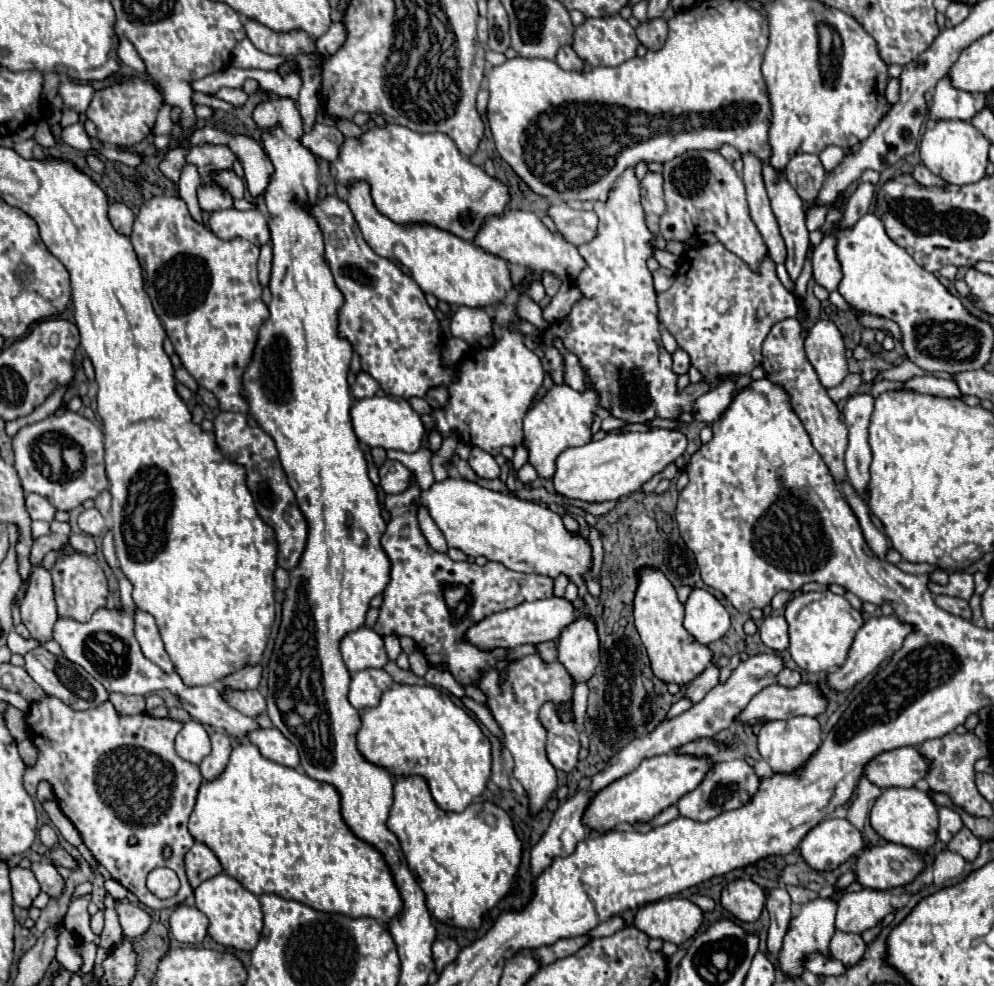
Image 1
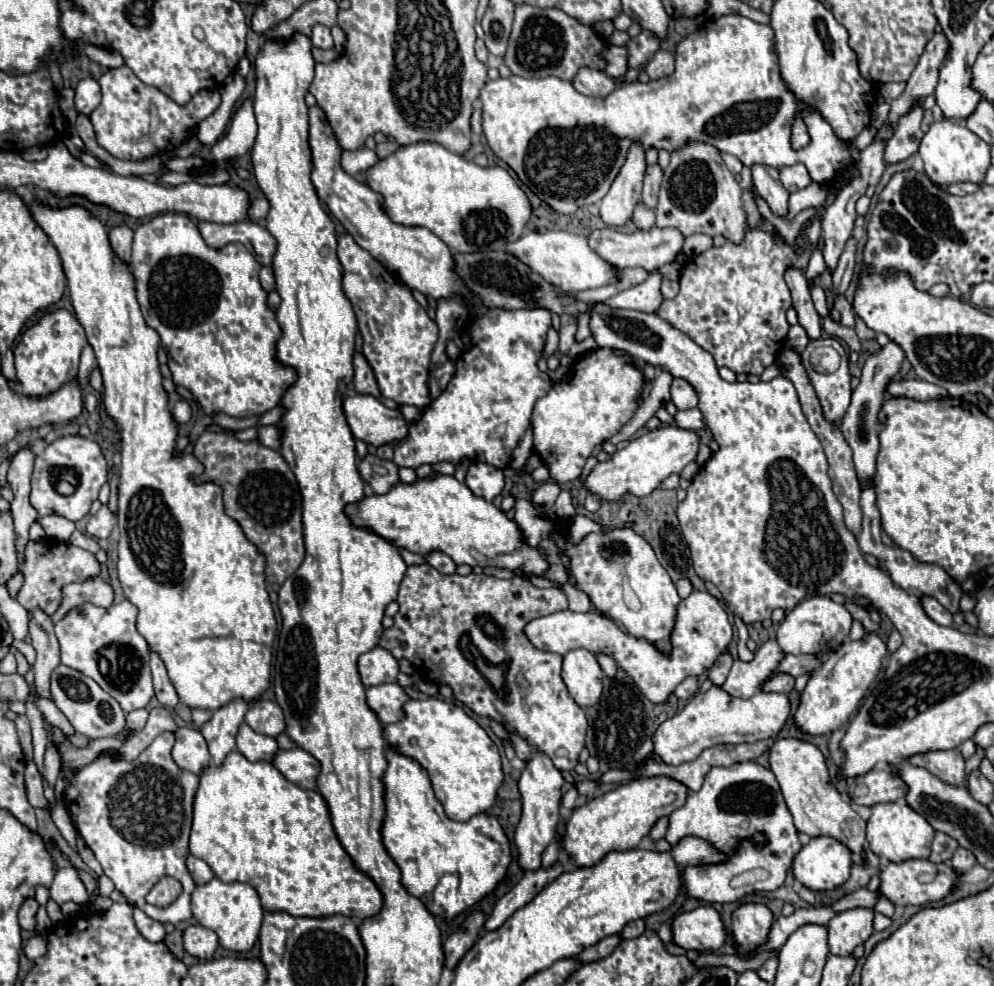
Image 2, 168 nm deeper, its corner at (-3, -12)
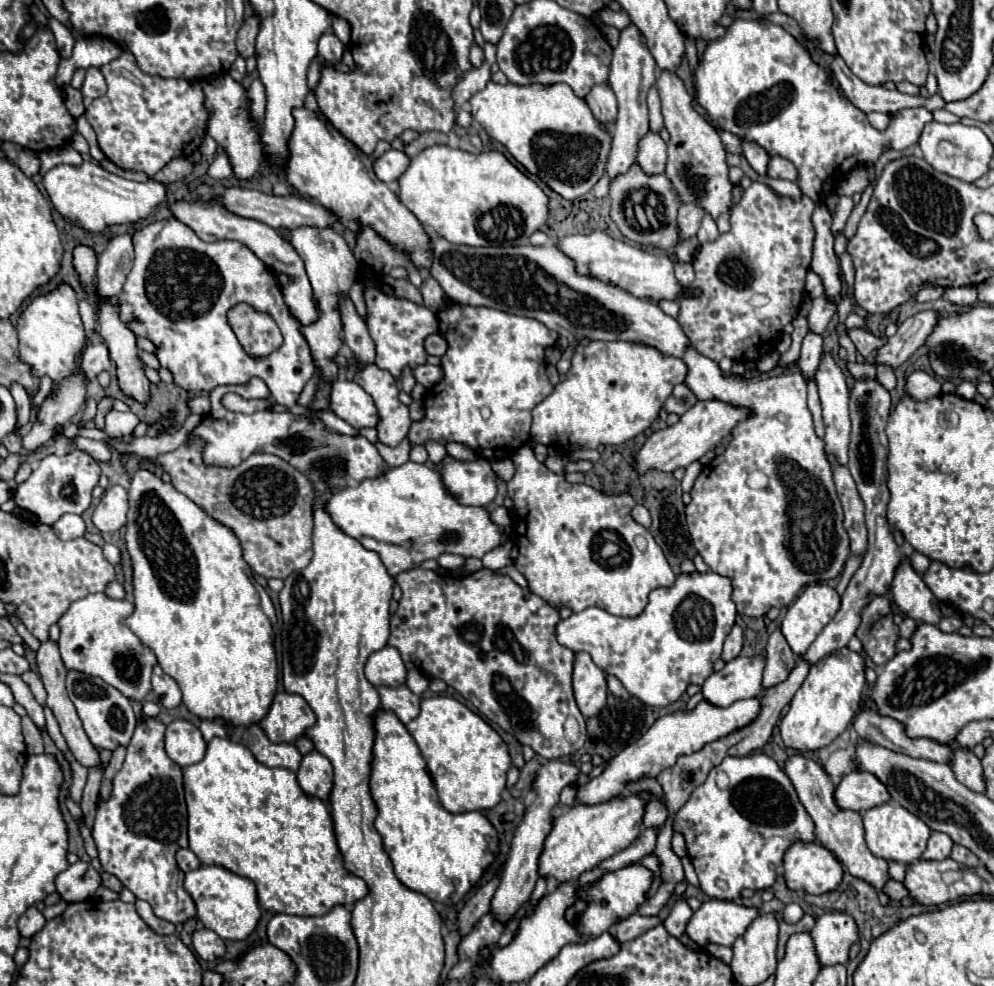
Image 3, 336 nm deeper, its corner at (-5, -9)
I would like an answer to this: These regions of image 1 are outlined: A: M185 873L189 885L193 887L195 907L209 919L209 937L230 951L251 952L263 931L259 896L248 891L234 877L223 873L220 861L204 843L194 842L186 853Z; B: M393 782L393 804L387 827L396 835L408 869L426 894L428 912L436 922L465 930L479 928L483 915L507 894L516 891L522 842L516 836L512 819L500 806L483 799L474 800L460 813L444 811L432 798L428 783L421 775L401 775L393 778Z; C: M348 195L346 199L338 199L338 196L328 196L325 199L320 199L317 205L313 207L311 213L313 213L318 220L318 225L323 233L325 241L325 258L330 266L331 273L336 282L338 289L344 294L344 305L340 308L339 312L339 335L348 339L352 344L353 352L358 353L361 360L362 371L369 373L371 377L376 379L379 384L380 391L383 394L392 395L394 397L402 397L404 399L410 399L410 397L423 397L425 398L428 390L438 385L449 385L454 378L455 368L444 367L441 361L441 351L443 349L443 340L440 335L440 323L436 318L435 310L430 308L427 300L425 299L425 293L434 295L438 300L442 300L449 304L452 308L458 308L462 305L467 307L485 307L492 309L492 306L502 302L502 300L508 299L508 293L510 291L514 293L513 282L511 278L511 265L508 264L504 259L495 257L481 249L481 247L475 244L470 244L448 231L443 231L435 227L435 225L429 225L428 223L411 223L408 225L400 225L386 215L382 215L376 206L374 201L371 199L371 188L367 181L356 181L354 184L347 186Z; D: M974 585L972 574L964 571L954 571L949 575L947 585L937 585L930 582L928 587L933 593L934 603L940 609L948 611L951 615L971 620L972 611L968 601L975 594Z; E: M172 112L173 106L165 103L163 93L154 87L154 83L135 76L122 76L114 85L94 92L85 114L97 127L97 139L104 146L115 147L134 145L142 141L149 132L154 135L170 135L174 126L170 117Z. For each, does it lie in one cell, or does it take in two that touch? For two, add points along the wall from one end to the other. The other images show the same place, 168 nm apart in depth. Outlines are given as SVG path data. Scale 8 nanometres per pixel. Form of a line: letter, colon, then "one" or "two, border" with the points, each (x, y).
A: two, border (222, 872), (202, 880), (193, 888)
B: one
C: two, border (343, 200), (367, 244), (375, 252), (391, 260), (407, 274), (424, 294)
D: two, border (933, 595), (949, 594), (964, 598), (967, 601)
E: two, border (164, 102), (157, 111), (152, 131)

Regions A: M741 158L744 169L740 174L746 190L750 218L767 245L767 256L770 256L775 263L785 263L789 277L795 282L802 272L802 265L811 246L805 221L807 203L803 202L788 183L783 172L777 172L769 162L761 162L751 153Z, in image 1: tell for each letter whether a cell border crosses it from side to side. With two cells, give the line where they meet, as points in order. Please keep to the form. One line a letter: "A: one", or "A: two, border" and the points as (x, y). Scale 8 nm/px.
A: two, border (762, 162), (761, 177), (769, 198), (770, 208), (786, 249), (785, 262)

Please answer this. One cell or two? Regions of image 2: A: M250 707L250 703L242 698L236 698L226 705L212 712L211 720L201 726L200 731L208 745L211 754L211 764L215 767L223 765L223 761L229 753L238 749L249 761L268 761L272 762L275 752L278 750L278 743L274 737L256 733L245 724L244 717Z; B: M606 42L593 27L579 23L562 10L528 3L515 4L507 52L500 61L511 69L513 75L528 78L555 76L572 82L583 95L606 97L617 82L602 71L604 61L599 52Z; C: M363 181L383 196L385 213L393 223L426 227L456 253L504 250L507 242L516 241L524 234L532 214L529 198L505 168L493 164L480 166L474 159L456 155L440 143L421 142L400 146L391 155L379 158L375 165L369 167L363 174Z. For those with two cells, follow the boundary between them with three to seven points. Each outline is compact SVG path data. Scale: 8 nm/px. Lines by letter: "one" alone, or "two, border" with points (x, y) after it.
A: two, border (244, 722), (238, 728), (235, 736), (235, 746), (237, 748)
B: two, border (601, 70), (583, 65), (571, 79), (572, 81)
C: one

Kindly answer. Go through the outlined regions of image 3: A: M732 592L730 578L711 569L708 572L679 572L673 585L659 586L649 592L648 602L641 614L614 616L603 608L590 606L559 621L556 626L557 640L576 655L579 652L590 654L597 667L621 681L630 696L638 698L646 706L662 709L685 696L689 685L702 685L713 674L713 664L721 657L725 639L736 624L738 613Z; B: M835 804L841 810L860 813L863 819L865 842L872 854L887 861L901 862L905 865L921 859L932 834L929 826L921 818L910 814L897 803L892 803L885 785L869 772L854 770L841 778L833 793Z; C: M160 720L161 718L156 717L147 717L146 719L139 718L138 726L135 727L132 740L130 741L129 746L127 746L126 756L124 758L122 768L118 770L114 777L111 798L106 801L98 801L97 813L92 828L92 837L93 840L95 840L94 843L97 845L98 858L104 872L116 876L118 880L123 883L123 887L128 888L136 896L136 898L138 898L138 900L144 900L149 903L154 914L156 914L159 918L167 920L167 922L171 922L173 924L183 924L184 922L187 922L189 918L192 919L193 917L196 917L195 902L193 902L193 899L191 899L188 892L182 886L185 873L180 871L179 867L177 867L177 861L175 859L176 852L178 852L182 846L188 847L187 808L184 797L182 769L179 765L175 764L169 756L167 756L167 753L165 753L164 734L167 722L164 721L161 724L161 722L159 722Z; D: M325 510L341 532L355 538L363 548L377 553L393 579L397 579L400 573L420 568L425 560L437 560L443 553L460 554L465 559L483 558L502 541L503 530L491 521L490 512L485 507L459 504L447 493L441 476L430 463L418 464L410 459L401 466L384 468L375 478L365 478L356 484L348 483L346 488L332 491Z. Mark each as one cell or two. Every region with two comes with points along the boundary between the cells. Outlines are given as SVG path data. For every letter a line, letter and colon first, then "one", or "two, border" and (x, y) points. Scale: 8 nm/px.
A: one
B: two, border (890, 802), (874, 805), (860, 813)
C: one
D: one

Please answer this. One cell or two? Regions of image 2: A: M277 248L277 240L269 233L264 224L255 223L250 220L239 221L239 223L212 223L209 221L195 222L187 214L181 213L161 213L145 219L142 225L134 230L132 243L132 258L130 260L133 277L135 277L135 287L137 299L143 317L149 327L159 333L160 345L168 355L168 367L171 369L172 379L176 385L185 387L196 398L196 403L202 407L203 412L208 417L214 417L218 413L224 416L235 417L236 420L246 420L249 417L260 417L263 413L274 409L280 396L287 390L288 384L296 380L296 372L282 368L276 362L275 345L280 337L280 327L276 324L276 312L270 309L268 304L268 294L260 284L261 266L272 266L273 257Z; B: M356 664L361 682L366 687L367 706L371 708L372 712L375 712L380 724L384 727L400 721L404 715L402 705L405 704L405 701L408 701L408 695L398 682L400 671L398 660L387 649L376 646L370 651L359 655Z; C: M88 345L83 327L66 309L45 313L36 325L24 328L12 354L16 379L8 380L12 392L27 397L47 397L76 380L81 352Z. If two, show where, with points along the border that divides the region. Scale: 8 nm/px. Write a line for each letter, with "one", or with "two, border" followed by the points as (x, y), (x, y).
A: two, border (197, 223), (202, 238), (210, 246), (218, 248), (230, 242), (241, 243), (262, 265)
B: two, border (397, 682), (384, 682), (366, 688)
C: one

